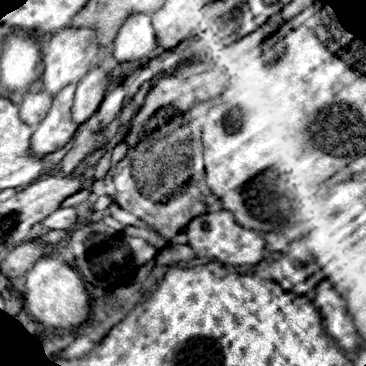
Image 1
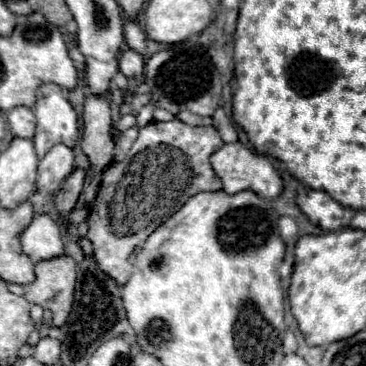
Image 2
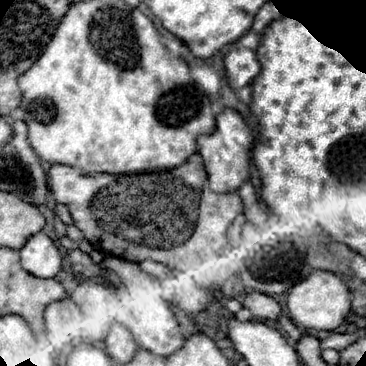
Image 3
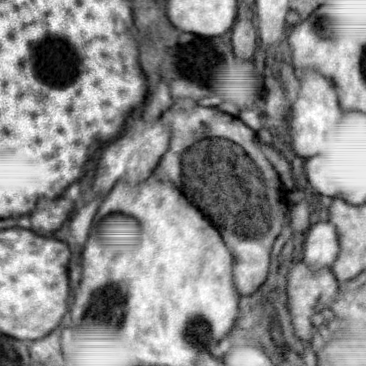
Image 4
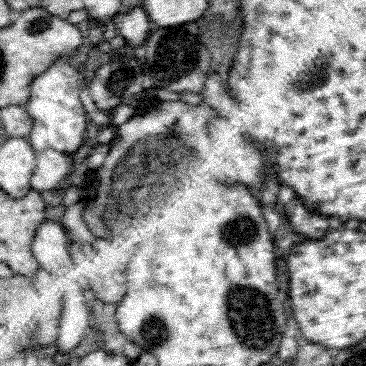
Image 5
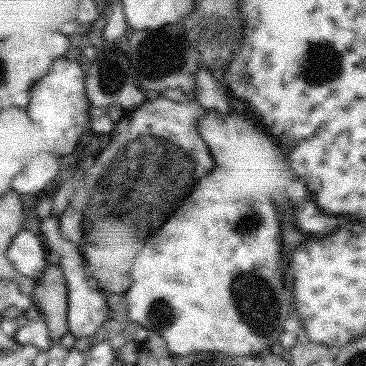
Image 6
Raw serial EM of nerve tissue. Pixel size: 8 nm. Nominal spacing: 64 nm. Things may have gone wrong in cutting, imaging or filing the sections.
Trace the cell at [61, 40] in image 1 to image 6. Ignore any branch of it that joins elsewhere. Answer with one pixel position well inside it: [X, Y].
[4, 162]

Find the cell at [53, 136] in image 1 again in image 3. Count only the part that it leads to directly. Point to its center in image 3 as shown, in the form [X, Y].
[154, 327]

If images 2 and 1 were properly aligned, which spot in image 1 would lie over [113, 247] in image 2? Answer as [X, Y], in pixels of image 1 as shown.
[188, 92]

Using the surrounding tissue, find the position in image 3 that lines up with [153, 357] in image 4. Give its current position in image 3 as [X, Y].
[55, 61]

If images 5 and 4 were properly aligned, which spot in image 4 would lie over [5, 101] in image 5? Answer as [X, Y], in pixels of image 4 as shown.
[362, 104]

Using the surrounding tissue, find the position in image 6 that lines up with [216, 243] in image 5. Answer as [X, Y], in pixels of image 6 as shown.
[223, 235]

